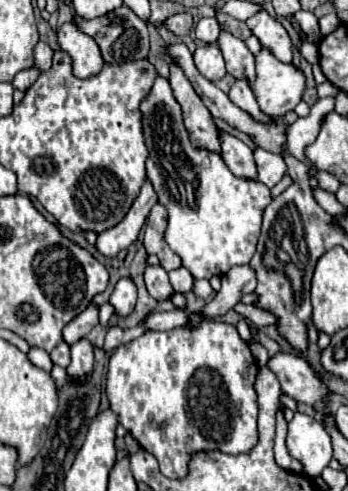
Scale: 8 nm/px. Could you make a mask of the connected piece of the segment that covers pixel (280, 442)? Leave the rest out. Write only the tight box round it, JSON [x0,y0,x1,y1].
[275,407,303,473]

